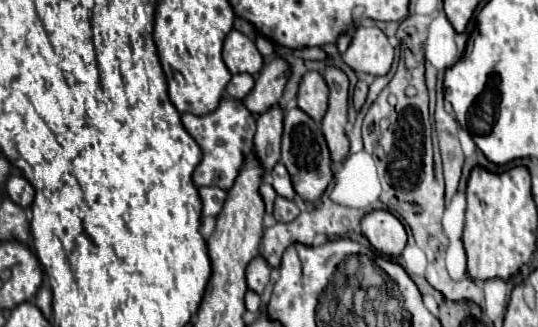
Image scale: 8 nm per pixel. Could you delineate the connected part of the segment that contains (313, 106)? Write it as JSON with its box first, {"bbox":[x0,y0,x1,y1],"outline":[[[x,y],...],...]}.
{"bbox":[298,71,328,121],"outline":[[[308,71],[298,87],[298,109],[302,109],[306,115],[310,115],[314,121],[322,121],[326,109],[328,109],[328,87],[324,77],[318,71]]]}

